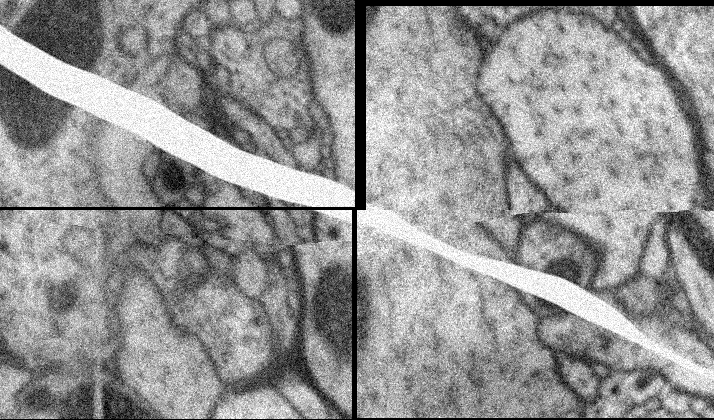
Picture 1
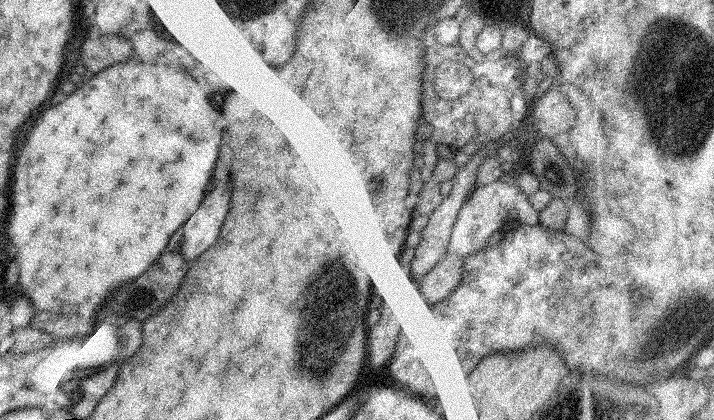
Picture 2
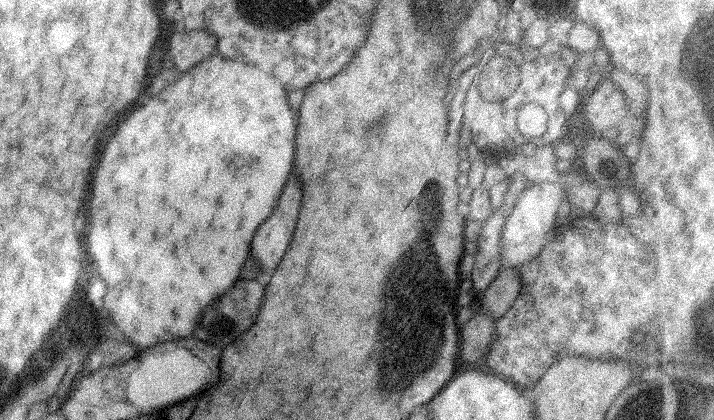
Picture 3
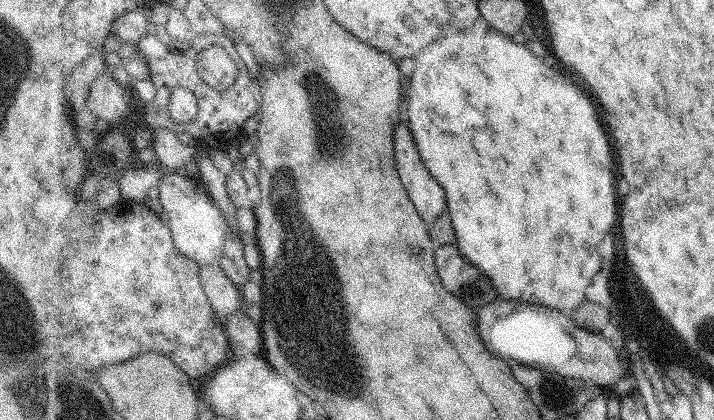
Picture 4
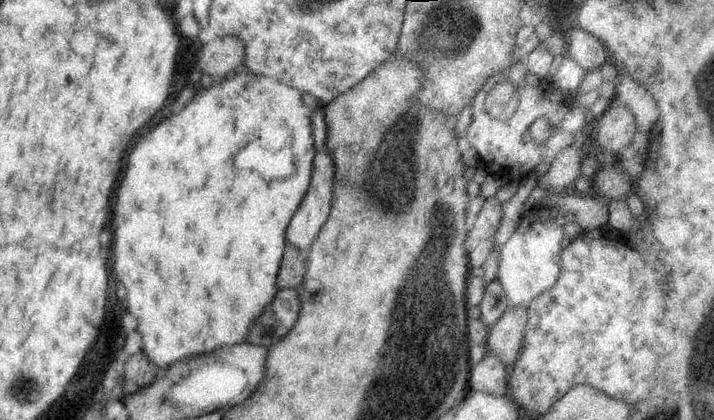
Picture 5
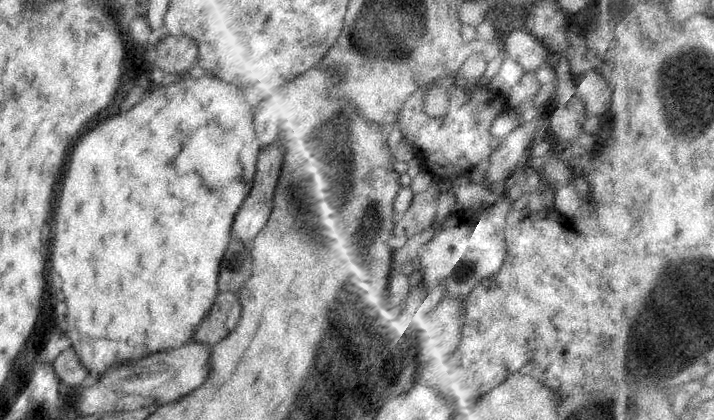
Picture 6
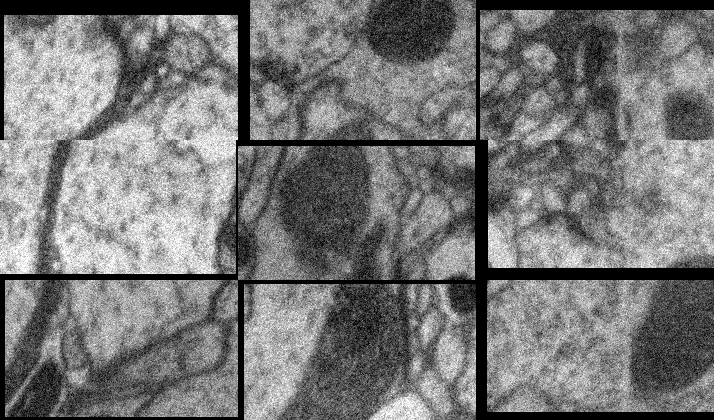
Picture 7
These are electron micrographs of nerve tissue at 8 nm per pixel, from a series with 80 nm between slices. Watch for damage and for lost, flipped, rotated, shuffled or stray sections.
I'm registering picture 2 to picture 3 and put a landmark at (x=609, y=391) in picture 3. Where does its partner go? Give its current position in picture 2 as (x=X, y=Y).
(x=531, y=401)

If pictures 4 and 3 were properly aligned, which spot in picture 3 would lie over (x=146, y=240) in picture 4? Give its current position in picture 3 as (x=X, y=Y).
(x=569, y=251)

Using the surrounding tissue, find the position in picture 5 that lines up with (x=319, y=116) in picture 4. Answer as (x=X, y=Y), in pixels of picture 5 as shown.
(x=406, y=151)

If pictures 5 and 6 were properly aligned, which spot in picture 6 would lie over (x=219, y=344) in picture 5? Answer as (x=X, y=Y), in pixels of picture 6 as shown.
(x=155, y=341)

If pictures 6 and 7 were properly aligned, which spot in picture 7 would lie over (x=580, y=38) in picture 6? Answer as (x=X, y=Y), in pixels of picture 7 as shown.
(x=596, y=46)

